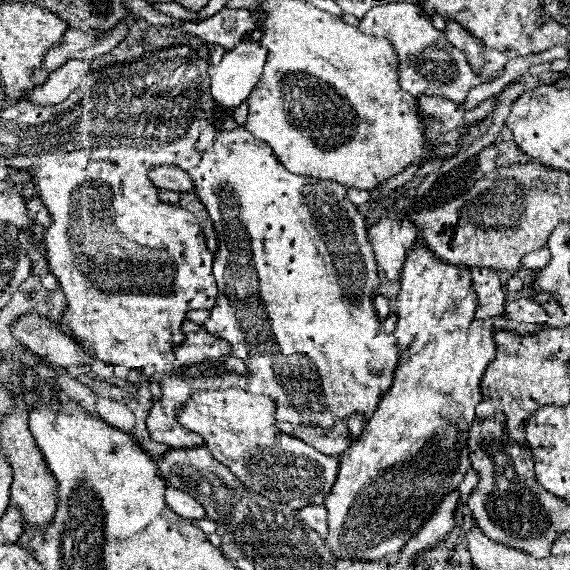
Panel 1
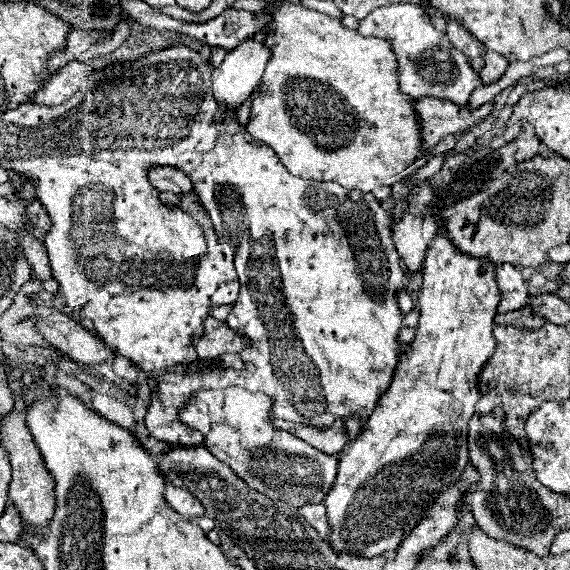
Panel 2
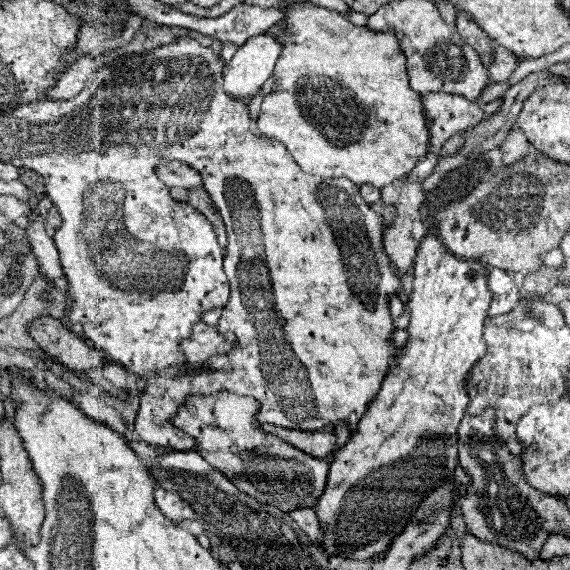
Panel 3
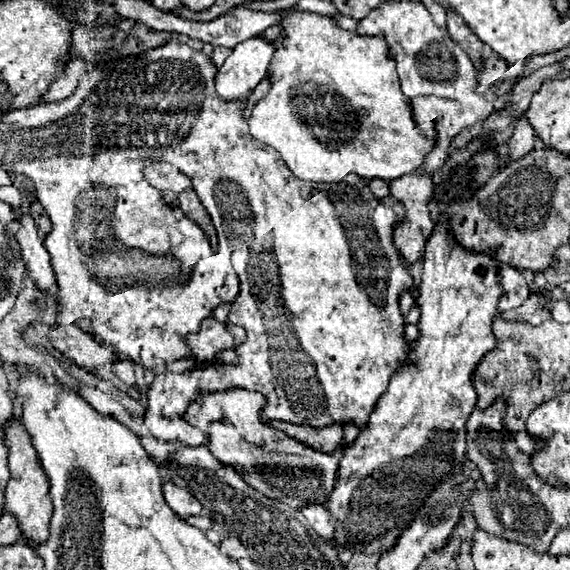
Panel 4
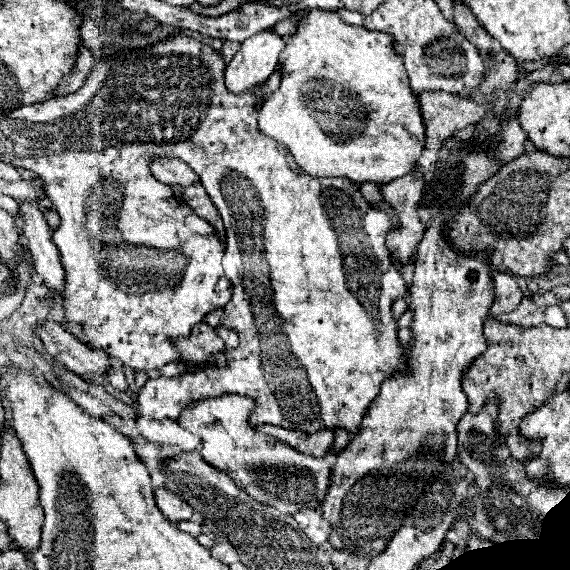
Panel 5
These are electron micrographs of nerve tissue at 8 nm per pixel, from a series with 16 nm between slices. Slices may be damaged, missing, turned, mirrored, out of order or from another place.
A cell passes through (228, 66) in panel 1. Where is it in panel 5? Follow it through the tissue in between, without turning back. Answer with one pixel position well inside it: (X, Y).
(257, 61)

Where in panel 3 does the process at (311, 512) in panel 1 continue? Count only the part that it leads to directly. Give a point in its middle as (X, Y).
(305, 518)

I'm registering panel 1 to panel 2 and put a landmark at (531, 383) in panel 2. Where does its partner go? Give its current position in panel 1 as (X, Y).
(532, 386)

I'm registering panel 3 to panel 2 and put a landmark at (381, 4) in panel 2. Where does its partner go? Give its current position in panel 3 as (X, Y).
(391, 0)

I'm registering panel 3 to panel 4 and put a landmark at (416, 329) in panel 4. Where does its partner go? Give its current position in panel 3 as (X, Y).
(407, 334)

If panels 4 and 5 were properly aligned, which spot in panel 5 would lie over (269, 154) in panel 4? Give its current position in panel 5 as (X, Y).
(278, 149)

